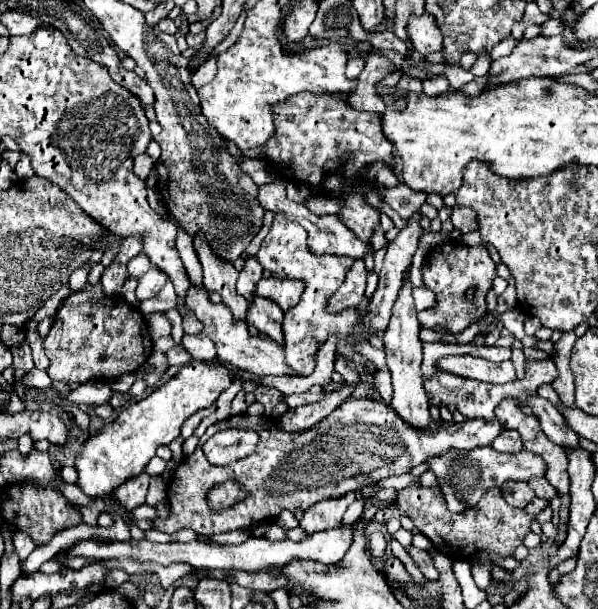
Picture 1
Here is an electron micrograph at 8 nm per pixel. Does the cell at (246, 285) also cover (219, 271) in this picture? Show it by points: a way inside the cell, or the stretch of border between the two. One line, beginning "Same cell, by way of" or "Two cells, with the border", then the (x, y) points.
Two cells, with the border (239, 272), (237, 282), (235, 283), (236, 290), (238, 291), (238, 294), (240, 294), (240, 296), (243, 296), (250, 304)

